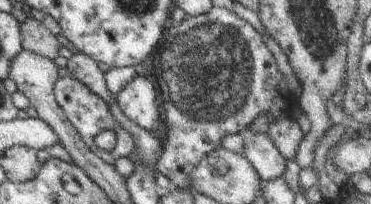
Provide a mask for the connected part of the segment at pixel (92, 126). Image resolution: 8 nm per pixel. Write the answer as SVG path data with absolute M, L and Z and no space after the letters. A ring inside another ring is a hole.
M58 78L53 88L53 95L57 106L60 107L62 113L64 113L64 117L70 121L70 125L76 129L76 133L80 135L80 139L84 141L84 145L86 145L94 155L100 157L105 163L112 166L115 164L116 159L128 157L128 155L132 153L132 149L134 149L132 137L130 137L124 129L118 127L118 123L114 121L112 113L108 111L106 103L96 95L96 93L90 91L86 85L83 85L74 78ZM103 131L116 131L116 145L114 145L114 150L111 153L110 151L99 149L95 145L95 136Z

